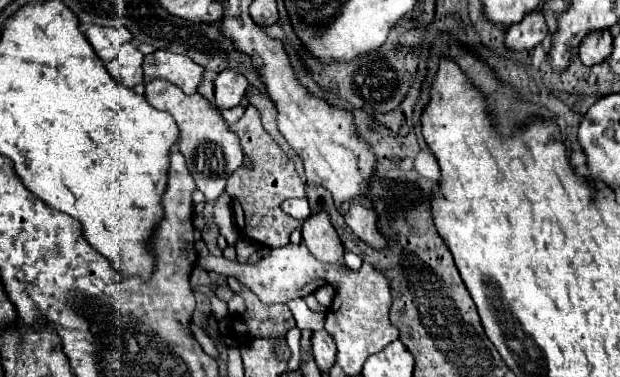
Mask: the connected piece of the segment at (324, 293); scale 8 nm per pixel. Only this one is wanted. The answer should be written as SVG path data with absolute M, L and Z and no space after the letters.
M323 286L323 288L319 288L319 290L315 292L315 298L317 298L317 302L319 302L321 306L325 306L325 308L331 304L333 296L335 296L335 290L333 290L331 286Z

